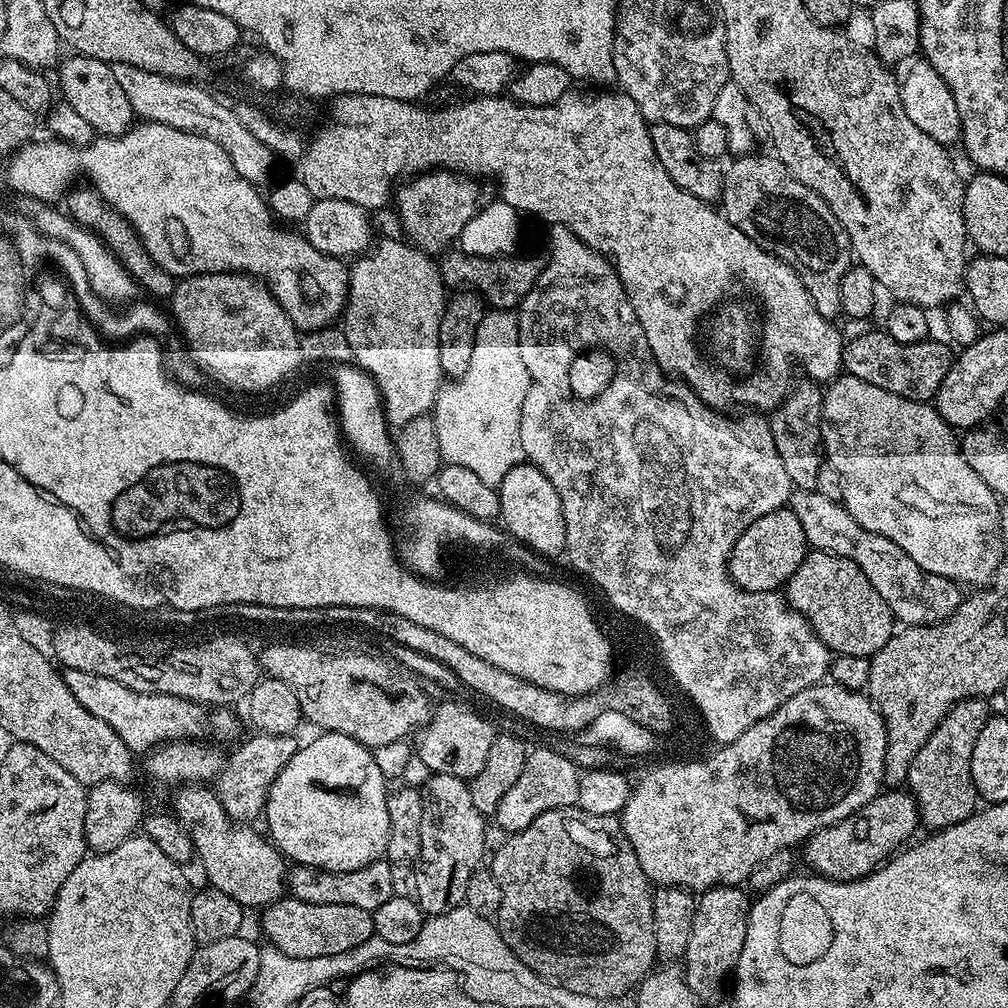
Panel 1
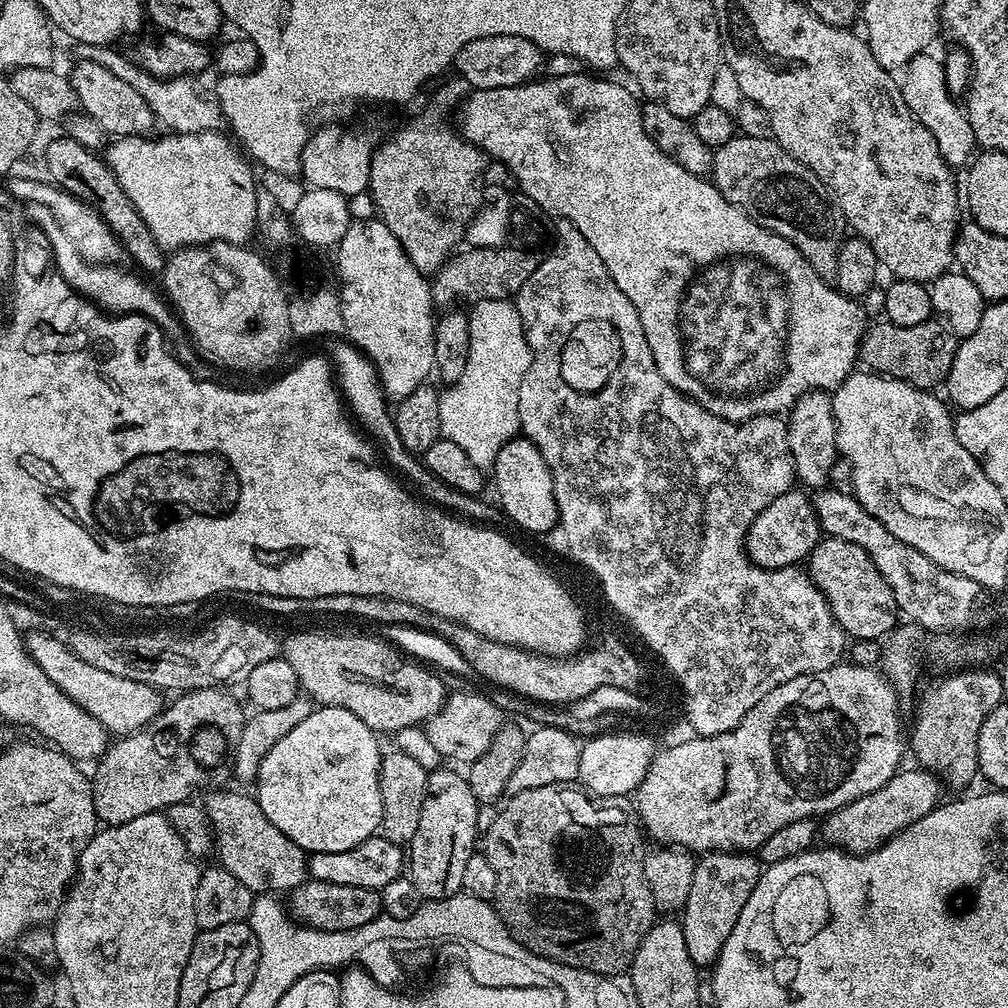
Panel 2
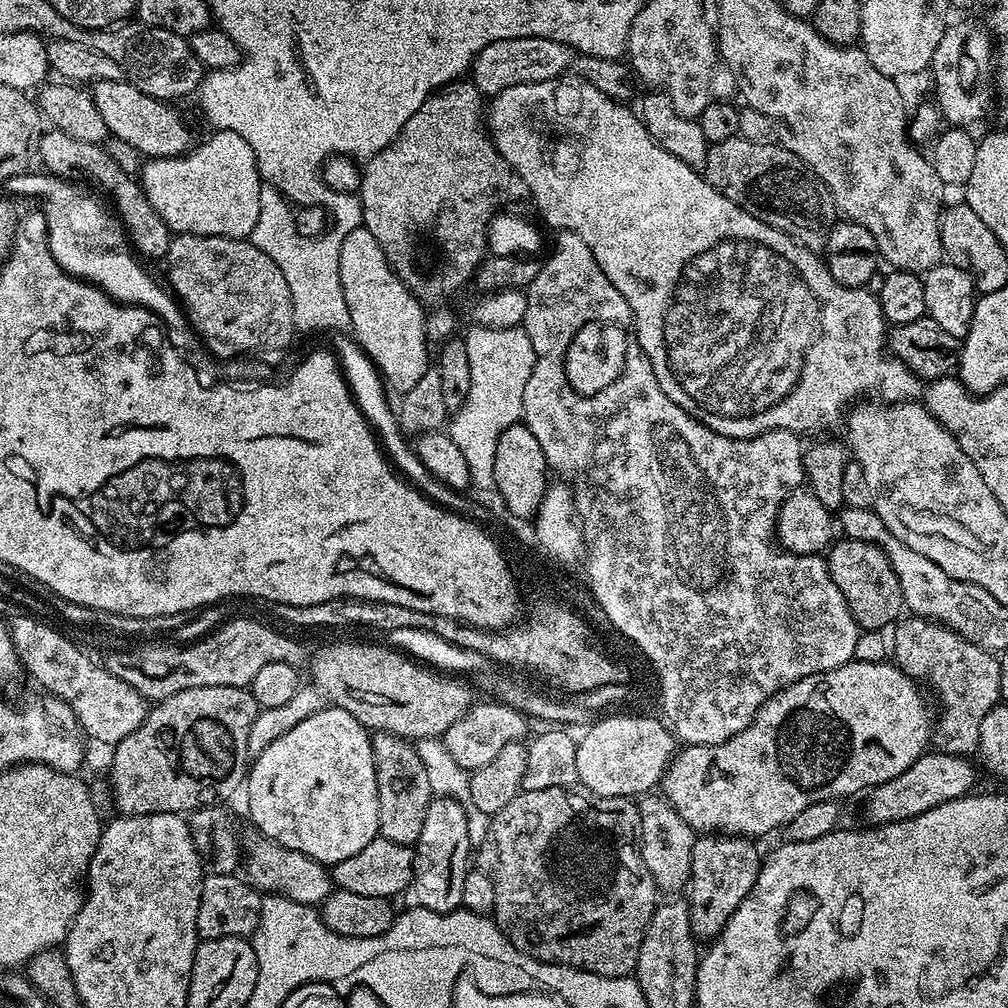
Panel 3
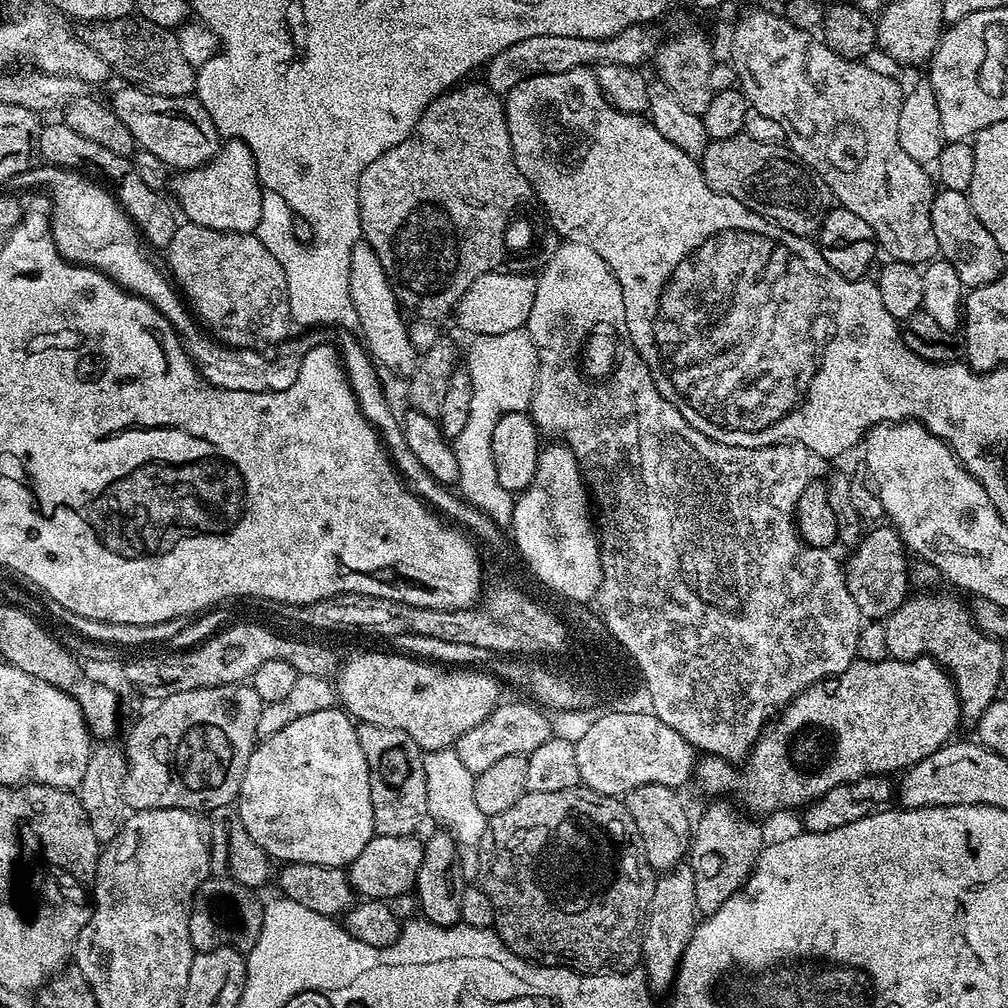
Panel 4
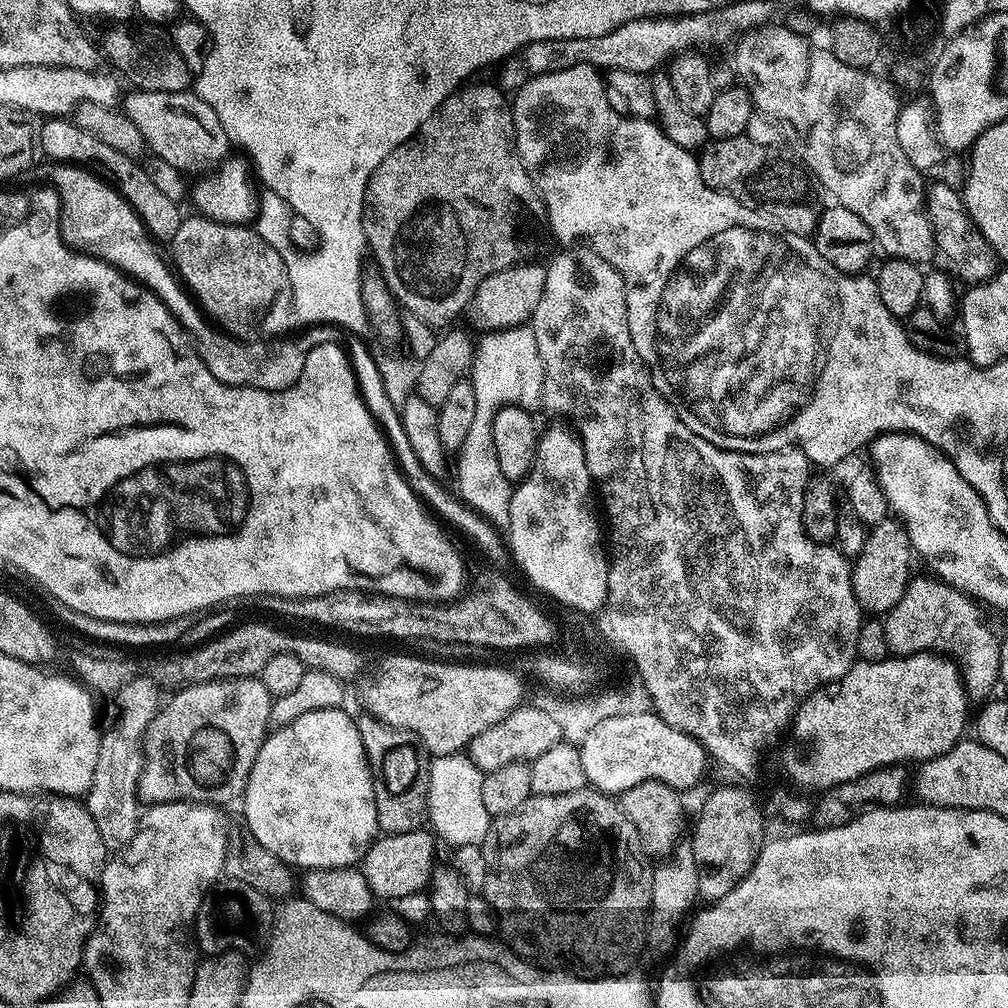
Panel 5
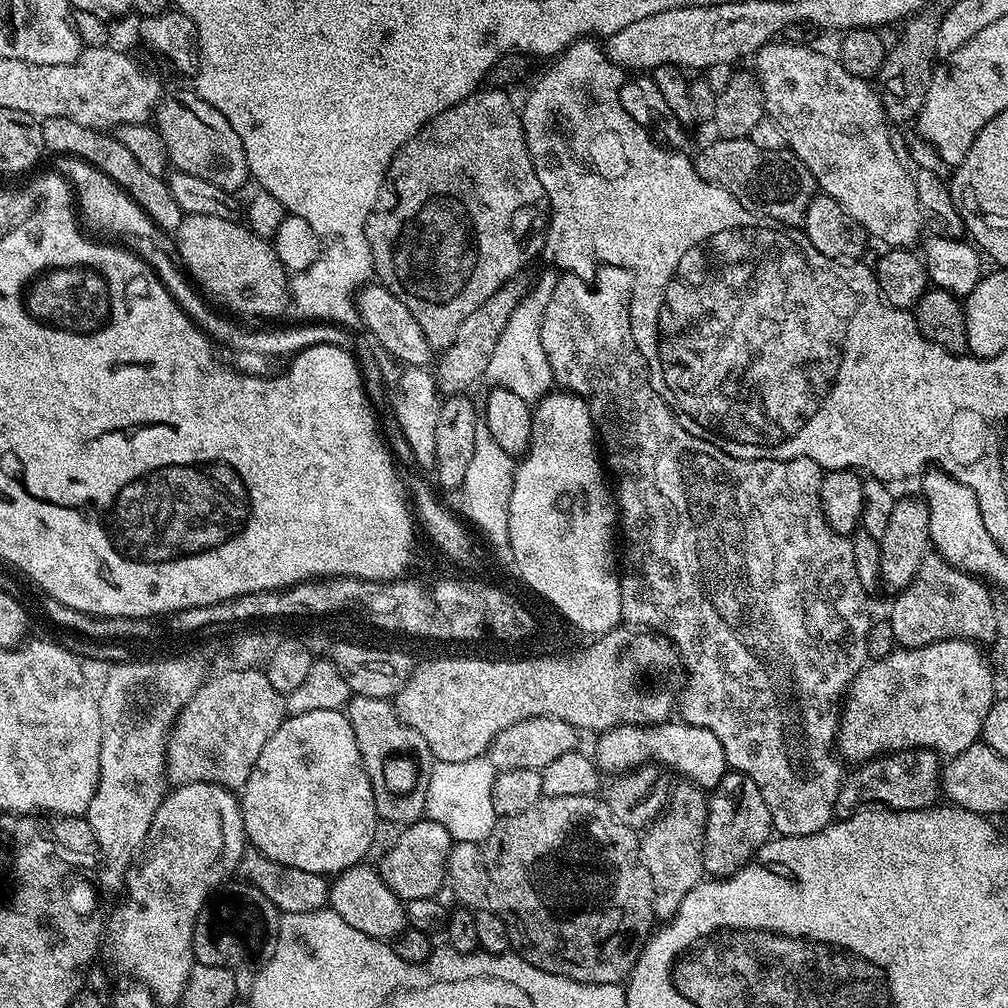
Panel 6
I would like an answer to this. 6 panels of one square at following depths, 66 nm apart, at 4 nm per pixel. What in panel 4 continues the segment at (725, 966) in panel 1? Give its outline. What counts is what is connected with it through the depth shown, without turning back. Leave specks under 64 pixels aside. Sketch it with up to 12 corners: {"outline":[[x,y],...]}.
{"outline":[[720,798],[695,821],[687,859],[696,907],[717,912],[766,847]]}

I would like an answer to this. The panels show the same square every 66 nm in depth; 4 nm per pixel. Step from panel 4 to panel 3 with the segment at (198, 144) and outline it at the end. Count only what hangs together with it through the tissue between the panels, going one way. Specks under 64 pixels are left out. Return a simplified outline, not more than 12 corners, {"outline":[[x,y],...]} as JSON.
{"outline":[[124,78],[90,93],[109,133],[144,158],[180,156],[192,132],[169,101]]}

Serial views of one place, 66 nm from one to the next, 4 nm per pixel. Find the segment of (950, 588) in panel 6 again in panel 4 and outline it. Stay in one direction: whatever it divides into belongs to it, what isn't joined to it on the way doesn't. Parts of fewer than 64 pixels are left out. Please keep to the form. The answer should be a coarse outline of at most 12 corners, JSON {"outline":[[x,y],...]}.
{"outline":[[920,592],[883,621],[887,655],[930,656],[979,722],[1006,648],[967,603]]}

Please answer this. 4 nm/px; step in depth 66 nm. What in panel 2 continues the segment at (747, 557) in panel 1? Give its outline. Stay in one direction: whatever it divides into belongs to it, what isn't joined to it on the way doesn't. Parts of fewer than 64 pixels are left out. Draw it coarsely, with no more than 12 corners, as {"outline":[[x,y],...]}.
{"outline":[[809,493],[770,502],[748,528],[759,568],[803,565],[821,539]]}

